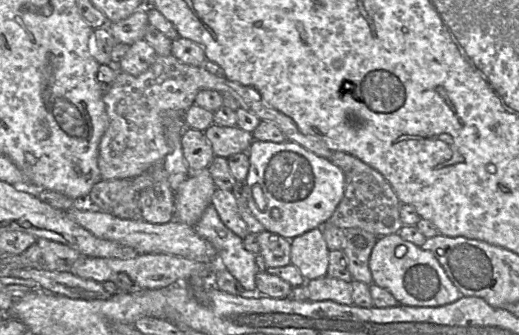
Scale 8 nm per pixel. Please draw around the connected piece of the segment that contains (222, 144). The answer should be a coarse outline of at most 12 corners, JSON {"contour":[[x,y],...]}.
{"contour":[[213,123],[204,134],[215,156],[248,151],[252,133]]}

